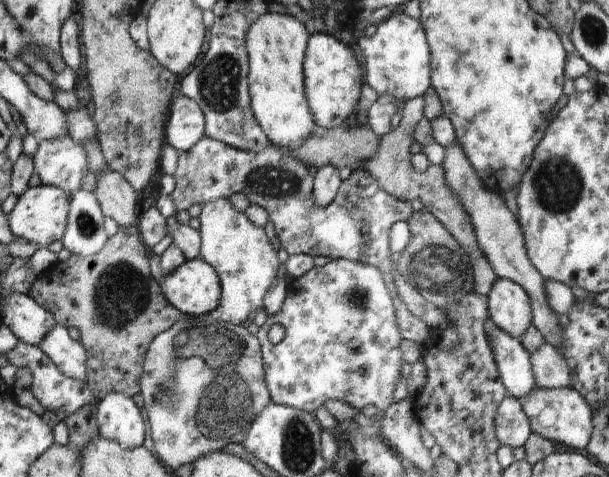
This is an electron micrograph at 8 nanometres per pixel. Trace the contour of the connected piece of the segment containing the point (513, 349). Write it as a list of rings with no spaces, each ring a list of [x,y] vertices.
[[[491,317],[485,319],[484,327],[499,371],[498,378],[504,384],[507,394],[516,399],[527,396],[537,388],[530,354],[519,339],[497,328]]]

